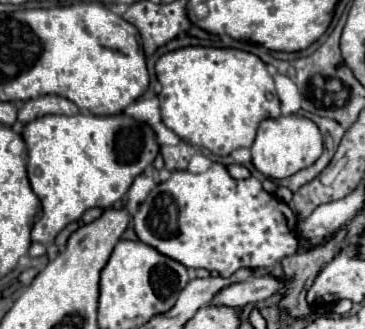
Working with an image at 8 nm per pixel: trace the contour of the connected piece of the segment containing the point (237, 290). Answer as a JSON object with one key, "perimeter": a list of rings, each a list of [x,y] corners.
{"perimeter":[[[272,274],[252,276],[246,282],[232,284],[228,288],[224,288],[222,292],[218,292],[214,296],[214,302],[224,304],[224,306],[232,306],[232,308],[242,308],[246,304],[266,300],[276,292],[282,292],[282,278],[276,278]]]}

